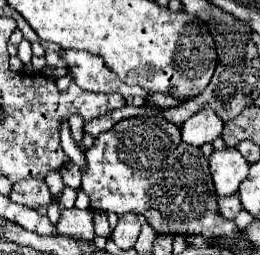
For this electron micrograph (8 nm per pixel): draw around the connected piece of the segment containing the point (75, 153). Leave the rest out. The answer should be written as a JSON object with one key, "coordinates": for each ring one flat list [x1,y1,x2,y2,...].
{"coordinates":[[62,120,62,128,60,128,60,138,62,138,62,148,66,152,66,156,80,168,80,172,84,174,86,172,86,156,84,156,84,150,72,140,70,136,70,128,68,128,68,120]]}

